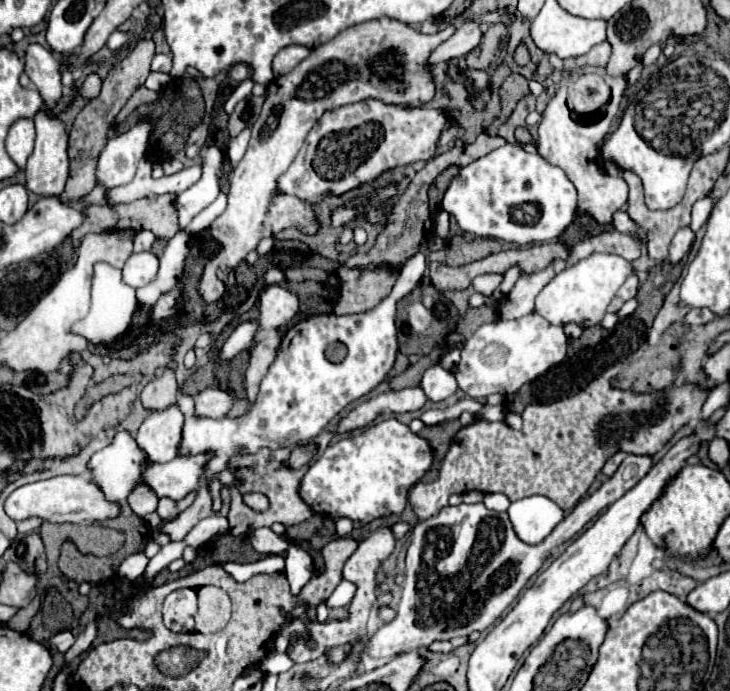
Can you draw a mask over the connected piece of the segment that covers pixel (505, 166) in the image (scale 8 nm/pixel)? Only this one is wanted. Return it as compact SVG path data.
M506 143L500 149L494 149L492 153L480 157L478 161L466 165L460 169L458 177L454 177L454 181L450 183L444 199L442 199L442 207L456 217L458 225L468 231L474 233L478 237L494 237L500 241L514 241L520 245L526 243L544 243L544 241L552 241L556 239L574 219L574 211L576 211L576 187L574 183L568 179L568 175L550 165L546 159L542 159L538 153L532 155L528 151L524 151L518 143Z

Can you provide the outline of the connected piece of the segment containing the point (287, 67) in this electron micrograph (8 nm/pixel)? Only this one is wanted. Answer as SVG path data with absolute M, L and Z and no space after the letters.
M288 45L284 49L280 49L274 57L274 63L272 63L272 71L274 71L274 77L280 77L280 75L286 75L288 71L292 71L292 67L296 67L300 61L304 61L306 57L310 55L310 49L304 47L304 45Z

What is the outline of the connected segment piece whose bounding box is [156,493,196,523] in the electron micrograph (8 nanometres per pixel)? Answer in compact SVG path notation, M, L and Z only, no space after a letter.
M192 493L192 495L188 495L188 499L182 499L180 503L172 503L172 499L162 499L160 503L158 503L158 515L160 515L160 519L162 519L162 523L164 521L168 521L168 519L174 519L178 513L182 513L186 507L190 507L192 505L192 499L196 497L196 493Z

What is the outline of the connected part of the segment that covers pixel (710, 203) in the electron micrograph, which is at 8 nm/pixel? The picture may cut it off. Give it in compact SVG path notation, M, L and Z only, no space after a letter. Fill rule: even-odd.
M712 191L706 195L706 197L702 197L702 199L698 199L694 205L692 205L692 221L690 221L690 229L692 231L698 231L704 223L706 223L706 219L708 219L708 215L710 215L710 211L712 211L712 207L714 207L714 197L712 197Z

